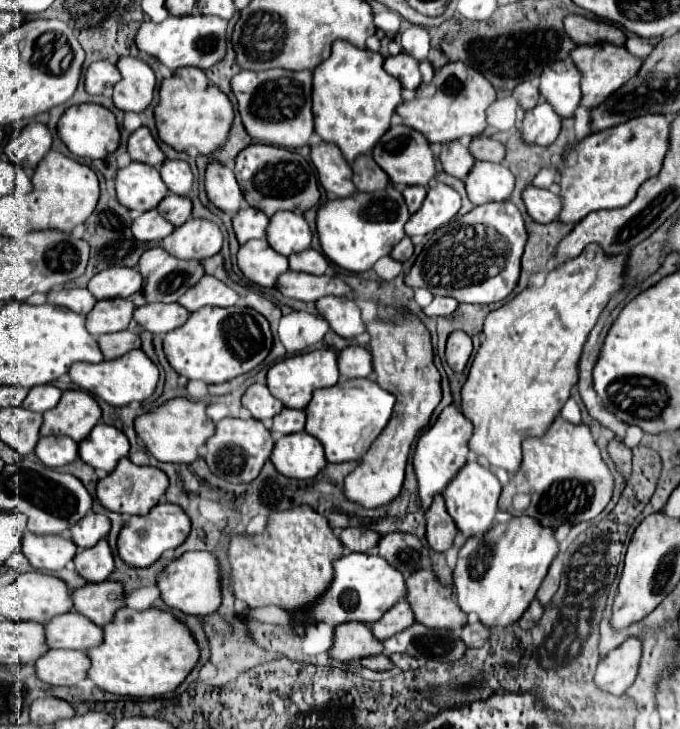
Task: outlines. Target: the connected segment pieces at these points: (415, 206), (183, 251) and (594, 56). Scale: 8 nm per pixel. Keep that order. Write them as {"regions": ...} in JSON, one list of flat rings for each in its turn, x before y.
{"regions":[[[407,186,403,190,403,198,405,198,407,206,409,206,409,214,415,214,421,208,425,196,427,196,427,190,421,188,421,186]],[[191,218,183,226,175,228,161,246,175,258,205,260,217,254,223,246,223,234,219,226,205,218]],[[601,42,577,46,571,52,571,58,583,74,583,78,581,78,581,90,583,90,581,104,585,108,593,108,593,106,601,104,603,98,607,98,617,88,621,88,627,80,631,80,637,74,637,70,641,68,641,62,643,62,643,58,637,58,631,52,627,52,625,46,613,46,613,44,601,44]]]}

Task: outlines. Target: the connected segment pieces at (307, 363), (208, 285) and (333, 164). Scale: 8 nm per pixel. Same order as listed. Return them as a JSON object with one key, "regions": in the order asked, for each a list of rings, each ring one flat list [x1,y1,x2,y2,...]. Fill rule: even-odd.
{"regions":[[[325,348,325,350,313,350,305,354,297,354,291,358,285,358,269,368,267,372,267,388,271,394,275,394,287,408,307,408,313,390,317,388,329,388,339,380,339,368,337,368,337,352]],[[203,276,199,284,195,284,185,296,179,298,179,304,189,312,195,312,203,306,235,306,239,294,213,276]],[[323,142,311,148,311,160,319,172,319,182,327,194,347,198,357,192,357,188,353,186,351,166,335,144]]]}

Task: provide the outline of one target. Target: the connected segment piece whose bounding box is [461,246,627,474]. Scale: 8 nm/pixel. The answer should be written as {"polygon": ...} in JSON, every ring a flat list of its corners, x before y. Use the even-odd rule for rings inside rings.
{"polygon":[[589,246,585,252,595,252,593,258,581,254,557,268,553,268,541,288,525,288,511,302,493,310,483,328,485,340,477,350,469,368,467,382,461,390,461,412,473,422,473,436,467,442,475,456,487,460,489,466,505,468,515,474,521,466,521,444,525,438,539,438,557,418,559,410,567,402,571,388,577,384,577,362,587,340,587,334,595,326,599,314,609,302,609,296,623,284,623,268,627,254,607,256,599,246]]}

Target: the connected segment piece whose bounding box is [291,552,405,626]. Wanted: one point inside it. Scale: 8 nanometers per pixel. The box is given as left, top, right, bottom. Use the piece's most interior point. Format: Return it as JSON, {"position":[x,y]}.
{"position":[364,586]}

